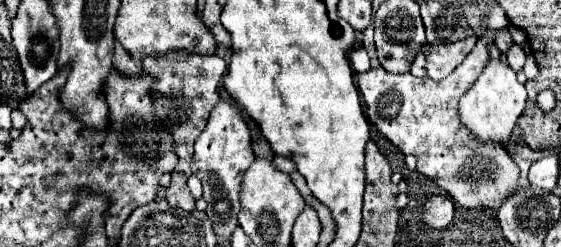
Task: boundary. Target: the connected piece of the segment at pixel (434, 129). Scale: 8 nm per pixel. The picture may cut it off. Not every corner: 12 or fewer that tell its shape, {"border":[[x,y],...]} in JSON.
{"border":[[494,32],[444,80],[358,74],[368,118],[462,208],[498,214],[520,168],[470,134],[462,92]]}

